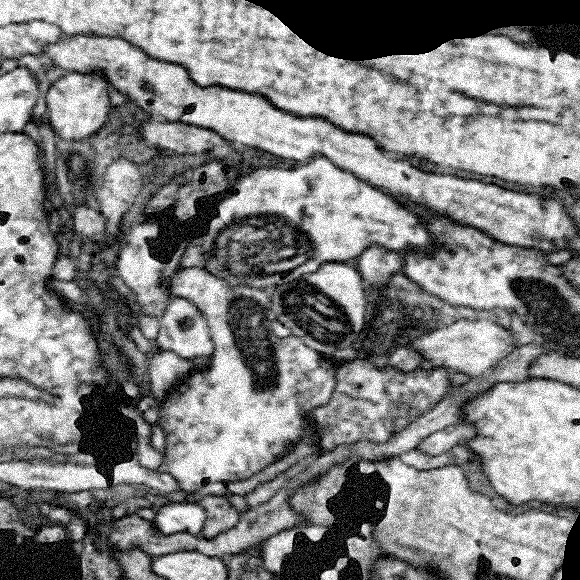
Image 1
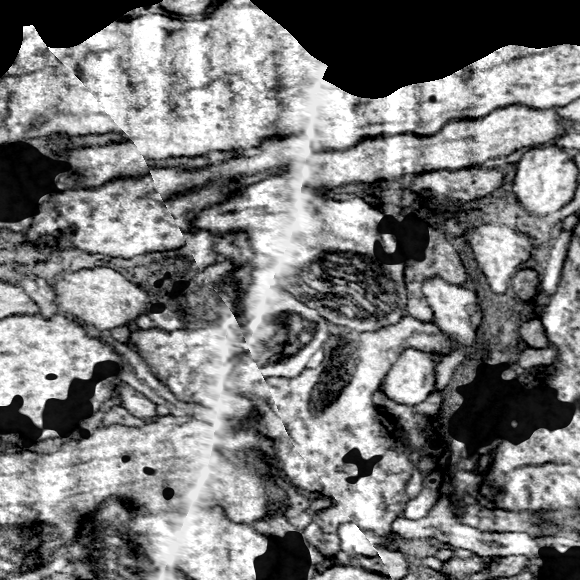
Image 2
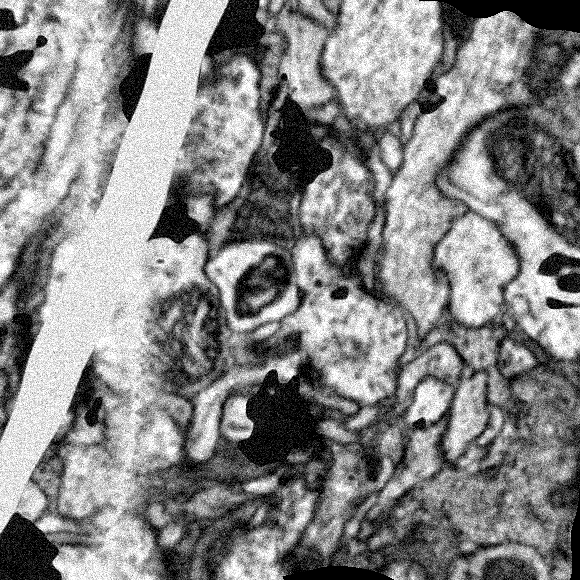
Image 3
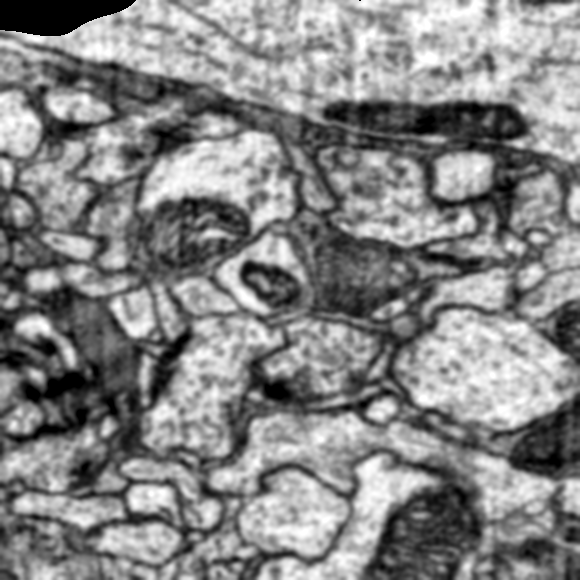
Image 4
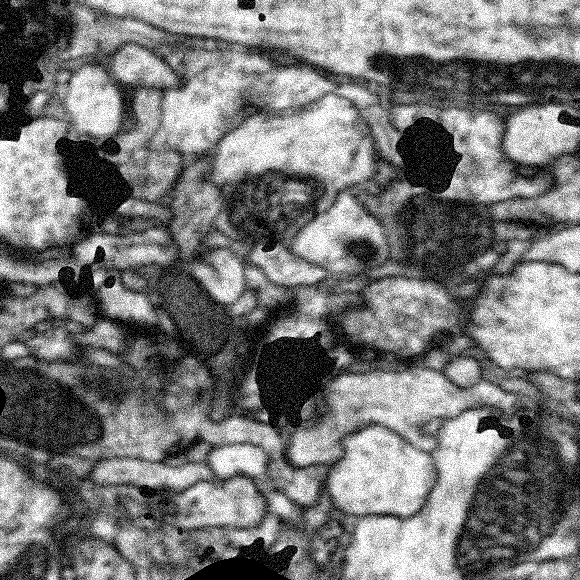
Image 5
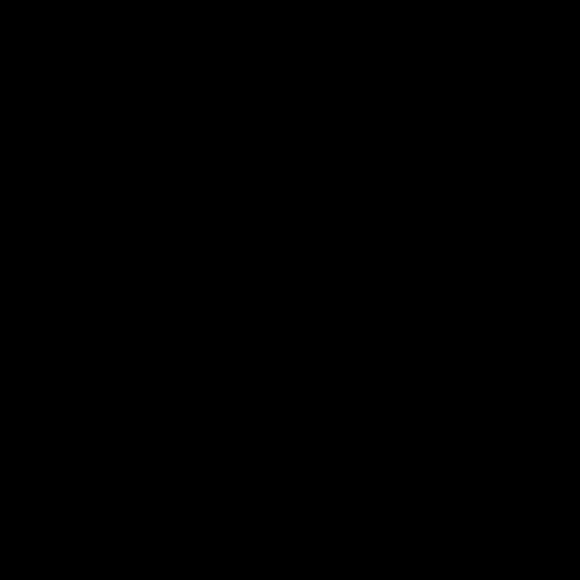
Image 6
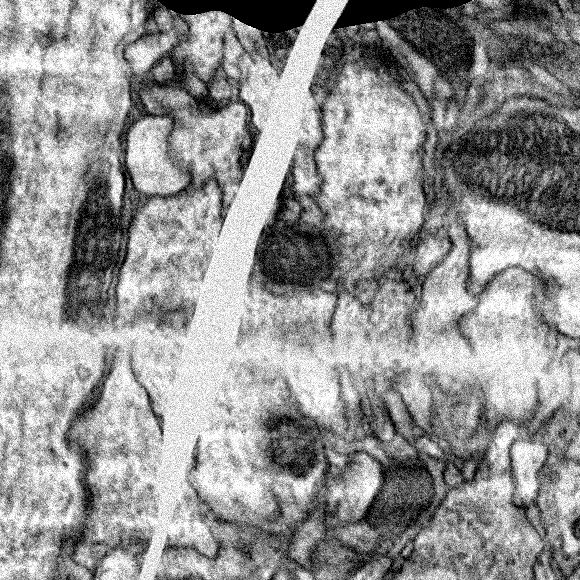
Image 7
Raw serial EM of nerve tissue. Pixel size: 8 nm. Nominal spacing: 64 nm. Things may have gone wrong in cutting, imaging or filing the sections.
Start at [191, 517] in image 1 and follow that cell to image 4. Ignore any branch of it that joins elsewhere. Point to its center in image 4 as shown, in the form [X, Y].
[144, 500]

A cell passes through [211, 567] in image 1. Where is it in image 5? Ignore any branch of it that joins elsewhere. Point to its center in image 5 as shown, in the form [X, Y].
[219, 503]

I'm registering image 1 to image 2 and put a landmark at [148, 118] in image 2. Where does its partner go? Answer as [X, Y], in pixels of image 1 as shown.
[481, 139]

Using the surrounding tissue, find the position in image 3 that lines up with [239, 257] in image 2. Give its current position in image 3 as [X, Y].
[220, 218]

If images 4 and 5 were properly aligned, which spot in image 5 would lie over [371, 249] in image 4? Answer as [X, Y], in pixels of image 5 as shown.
[457, 210]

